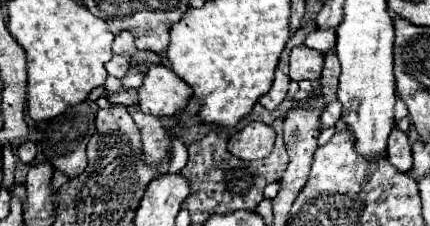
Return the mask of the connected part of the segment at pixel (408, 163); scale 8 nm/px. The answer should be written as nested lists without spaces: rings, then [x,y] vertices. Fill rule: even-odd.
[[[394,128],[388,136],[388,162],[398,168],[400,172],[408,172],[408,168],[412,168],[412,154],[410,154],[410,142],[408,136]]]

